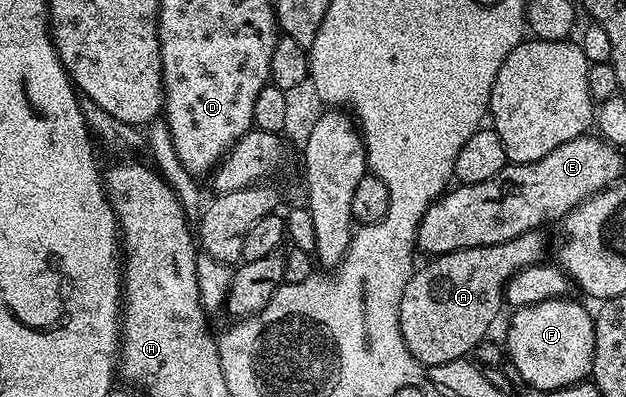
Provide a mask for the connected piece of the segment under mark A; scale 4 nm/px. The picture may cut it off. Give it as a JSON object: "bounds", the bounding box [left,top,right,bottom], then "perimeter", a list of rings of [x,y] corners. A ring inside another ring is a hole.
{"bounds":[399,229,547,367],"perimeter":[[[536,229],[497,245],[457,249],[434,256],[411,272],[399,302],[399,328],[403,343],[418,363],[440,367],[470,356],[488,338],[491,322],[505,303],[507,282],[522,267],[544,262],[547,239]]]}

